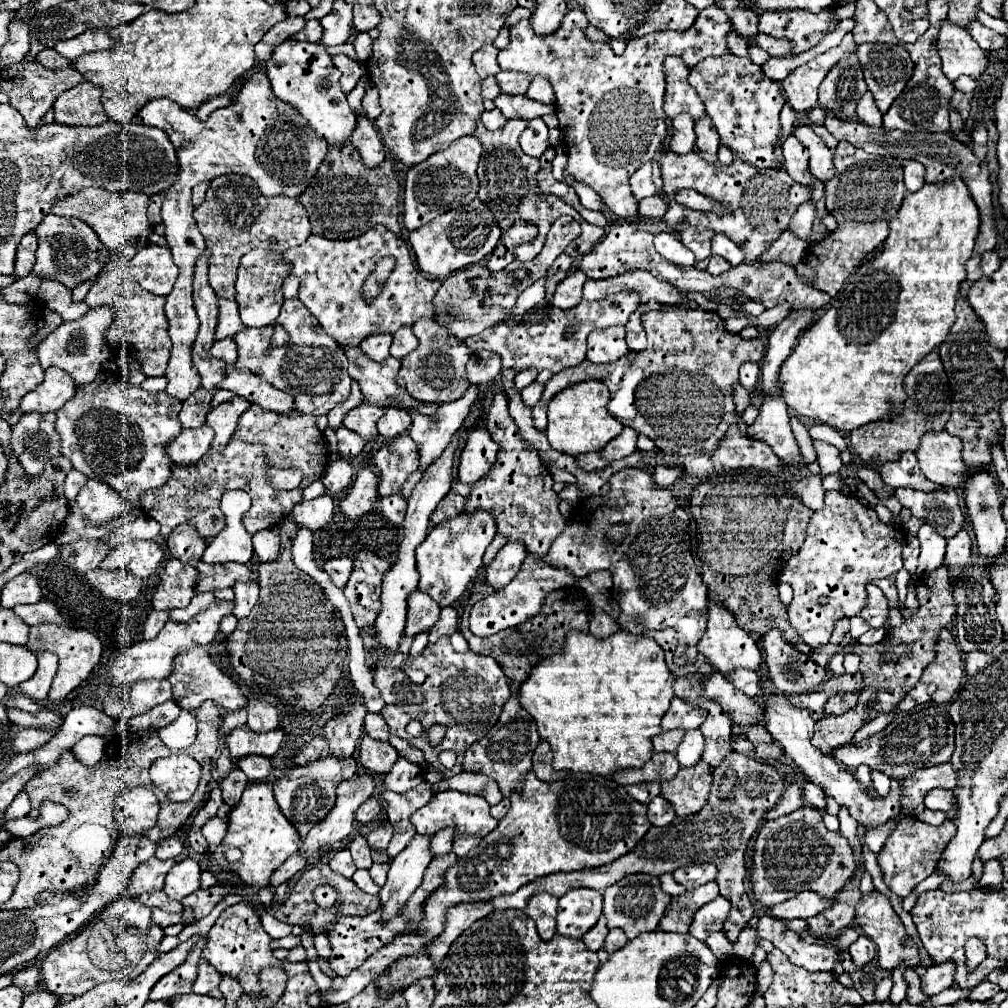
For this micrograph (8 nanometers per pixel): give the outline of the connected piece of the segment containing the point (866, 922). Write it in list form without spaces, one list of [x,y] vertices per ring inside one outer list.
[[[876,890],[872,894],[866,894],[860,898],[856,906],[856,922],[864,930],[864,934],[876,944],[878,948],[878,966],[882,970],[894,970],[898,966],[920,966],[920,954],[916,942],[912,942],[904,930],[904,924],[900,922],[898,914],[892,910],[890,900],[884,894],[878,894]]]

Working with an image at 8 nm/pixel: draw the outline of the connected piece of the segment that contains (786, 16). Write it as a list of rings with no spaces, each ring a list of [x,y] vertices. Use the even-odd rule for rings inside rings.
[[[826,8],[820,14],[806,10],[776,10],[764,12],[758,22],[760,34],[772,34],[776,38],[788,38],[796,54],[816,46],[824,34],[838,26],[834,22],[834,8]]]

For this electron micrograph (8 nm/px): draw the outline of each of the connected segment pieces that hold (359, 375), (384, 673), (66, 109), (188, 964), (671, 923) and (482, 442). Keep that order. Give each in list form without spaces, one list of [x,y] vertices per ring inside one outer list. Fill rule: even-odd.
[[[344,348],[348,358],[348,374],[360,384],[360,390],[364,394],[364,402],[382,404],[388,406],[390,398],[402,400],[404,406],[410,410],[418,410],[422,414],[434,414],[438,410],[436,404],[420,404],[412,396],[408,396],[406,390],[398,388],[394,378],[398,374],[400,360],[386,358],[384,362],[372,362],[360,348]]]
[[[404,636],[400,640],[400,650],[396,650],[396,654],[384,662],[380,662],[376,666],[374,672],[374,686],[380,690],[380,696],[386,700],[386,704],[420,704],[422,702],[422,690],[410,682],[410,678],[406,678],[406,674],[402,672],[402,664],[408,658],[410,646],[412,646],[414,638]]]
[[[80,82],[54,102],[54,116],[64,126],[98,126],[108,120],[102,102],[102,90],[94,84]]]
[[[206,938],[196,942],[196,946],[192,948],[188,960],[180,966],[180,970],[172,970],[170,974],[166,974],[156,982],[156,986],[152,988],[150,1000],[170,1000],[170,998],[176,998],[178,994],[192,992],[192,984],[198,974],[198,960],[204,944],[206,944]]]
[[[708,882],[696,890],[686,890],[684,896],[672,898],[666,910],[666,918],[670,920],[662,920],[658,928],[664,932],[688,932],[694,912],[704,904],[712,902],[716,896],[718,896],[716,882]]]
[[[482,428],[472,430],[460,456],[458,480],[466,484],[474,484],[480,478],[484,478],[484,474],[488,474],[496,462],[498,448],[500,446],[492,440],[492,436],[486,430]]]

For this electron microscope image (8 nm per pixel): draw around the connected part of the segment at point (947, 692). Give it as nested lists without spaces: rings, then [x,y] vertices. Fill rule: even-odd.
[[[940,630],[934,650],[936,650],[936,656],[926,666],[920,682],[936,684],[936,692],[932,694],[934,696],[932,700],[936,704],[946,704],[946,702],[952,702],[954,694],[962,684],[964,662],[956,646],[956,640],[948,630]]]

